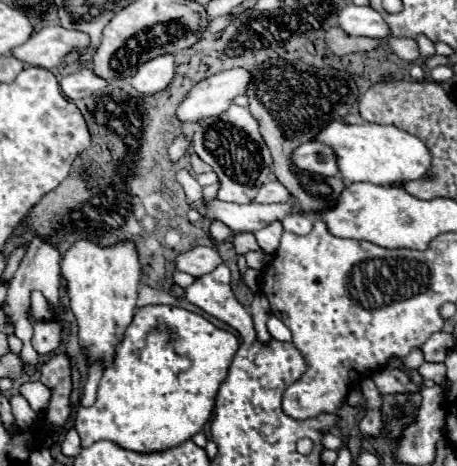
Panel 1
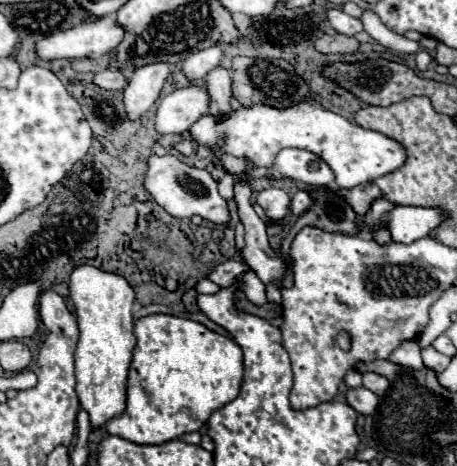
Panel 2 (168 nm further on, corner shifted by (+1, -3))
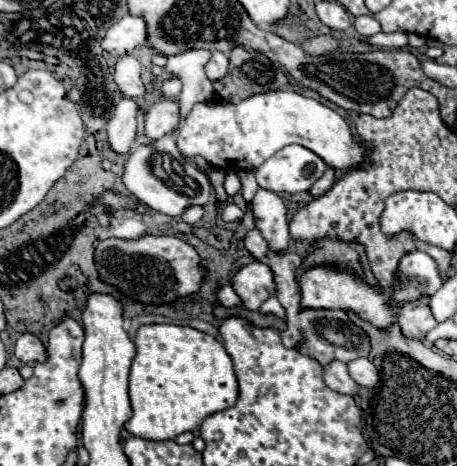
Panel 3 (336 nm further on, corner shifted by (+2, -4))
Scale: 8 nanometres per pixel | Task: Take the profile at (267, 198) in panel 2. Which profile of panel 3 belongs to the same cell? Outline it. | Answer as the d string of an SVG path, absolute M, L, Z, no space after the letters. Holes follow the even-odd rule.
M259 188L259 192L253 198L253 214L255 226L261 230L269 248L283 252L289 242L285 202L275 192Z

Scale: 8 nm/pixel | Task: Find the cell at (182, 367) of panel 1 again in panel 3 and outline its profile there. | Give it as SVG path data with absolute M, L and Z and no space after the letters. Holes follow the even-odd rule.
M147 324L139 326L135 336L137 356L131 364L129 394L133 416L125 430L143 440L175 440L213 412L231 408L239 396L239 384L231 356L213 336L189 326Z

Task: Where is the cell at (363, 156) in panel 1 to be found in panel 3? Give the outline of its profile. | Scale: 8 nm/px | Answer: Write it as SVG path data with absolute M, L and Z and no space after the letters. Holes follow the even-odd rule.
M289 90L253 94L239 104L195 104L177 136L177 147L183 156L193 158L199 154L229 172L255 170L287 144L305 146L335 170L349 172L371 166L371 142L357 140L347 122L329 106Z

